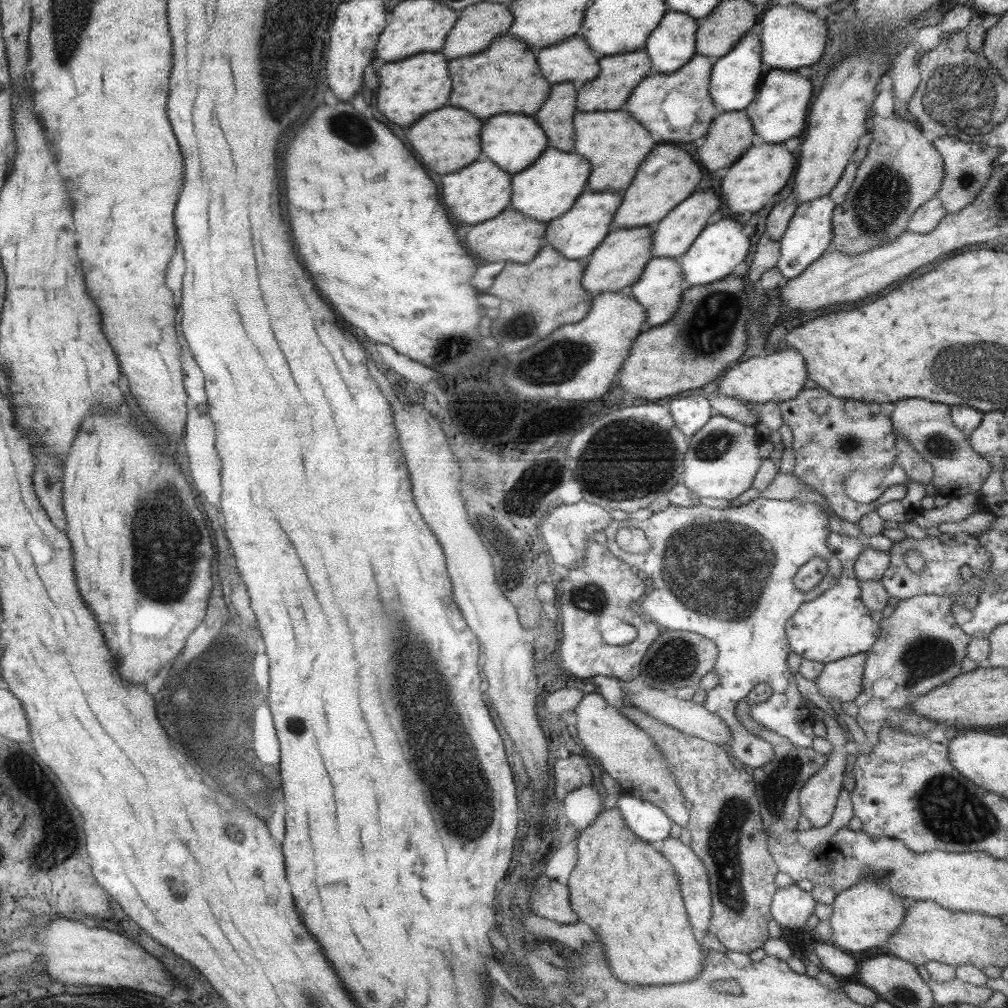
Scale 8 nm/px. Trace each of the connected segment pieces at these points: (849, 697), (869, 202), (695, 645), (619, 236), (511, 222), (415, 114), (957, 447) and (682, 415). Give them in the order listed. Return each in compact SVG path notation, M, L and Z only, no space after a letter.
M864 652L825 664L820 676L814 680L820 693L826 696L829 702L834 698L839 698L843 704L854 701L862 692L867 657L868 653Z
M872 114L868 132L873 138L867 155L860 162L853 185L848 191L844 202L837 204L833 210L833 237L830 248L838 252L845 252L856 256L860 252L868 252L871 248L878 248L908 228L911 216L923 204L937 196L944 181L943 156L929 140L926 140L921 128L914 123L904 121L899 116L882 117Z
M662 630L660 636L648 647L648 654L642 660L640 676L648 686L665 690L670 696L683 686L698 686L701 678L715 670L718 659L715 641L695 632Z
M613 227L587 259L582 286L593 296L606 291L628 291L635 282L638 282L648 261L653 257L653 233L649 227Z
M512 206L506 207L498 216L485 220L468 232L466 246L478 258L488 262L530 262L546 244L547 223L528 218Z
M424 52L400 62L388 62L380 70L380 90L378 90L378 108L398 126L410 126L426 112L442 108L452 92L452 78L448 72L448 58L444 54Z
M902 399L895 403L889 416L892 416L895 434L905 436L922 458L932 465L934 476L931 483L937 488L938 494L956 498L979 492L990 474L991 464L972 448L969 437L954 424L949 404L924 399Z
M696 395L676 398L670 402L669 411L675 420L675 425L689 439L696 434L714 414L706 396Z

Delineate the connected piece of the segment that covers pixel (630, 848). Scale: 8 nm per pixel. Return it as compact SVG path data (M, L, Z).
M618 807L603 808L596 820L574 833L577 863L568 879L571 907L579 920L594 929L605 948L612 972L622 982L644 985L680 984L694 980L704 968L706 950L696 940L684 908L679 876L659 846L636 836L626 824Z

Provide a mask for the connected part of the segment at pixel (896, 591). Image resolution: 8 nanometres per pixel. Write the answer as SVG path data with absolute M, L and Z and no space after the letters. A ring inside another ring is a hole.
M958 532L958 534L942 534L942 536L932 536L924 540L916 540L908 537L904 540L893 541L890 552L890 567L884 573L881 584L890 597L899 600L910 599L918 595L935 595L953 598L954 603L958 597L973 596L979 598L979 590L982 587L982 578L990 569L990 552L978 544L976 535L968 532ZM908 552L920 552L924 558L924 569L921 572L912 572L906 567L904 557ZM970 566L974 571L974 576L959 584L961 578L960 569Z

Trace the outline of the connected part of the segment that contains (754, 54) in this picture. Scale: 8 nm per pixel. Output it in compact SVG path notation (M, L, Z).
M746 34L734 48L721 56L712 67L710 96L720 111L745 111L758 94L766 71L762 64L763 48L760 36Z

